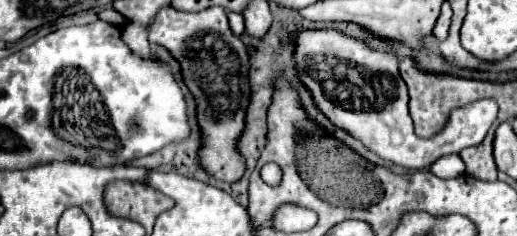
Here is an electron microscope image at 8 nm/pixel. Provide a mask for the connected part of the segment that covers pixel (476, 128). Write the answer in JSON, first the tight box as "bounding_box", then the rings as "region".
{"bounding_box":[296,29,498,169],"region":[[[334,29],[332,31],[302,31],[302,33],[298,33],[298,37],[296,37],[296,65],[298,65],[300,79],[312,91],[320,111],[330,121],[334,121],[336,125],[350,131],[364,145],[368,145],[372,151],[376,151],[382,159],[402,165],[406,169],[426,169],[444,155],[460,155],[462,149],[480,145],[482,139],[486,137],[488,129],[496,121],[496,113],[498,113],[496,103],[484,99],[484,101],[476,101],[476,103],[452,110],[446,125],[436,137],[430,137],[430,139],[418,137],[414,133],[414,125],[408,115],[408,89],[400,77],[398,61],[394,59],[394,53],[384,51],[384,49],[370,49],[366,43],[350,39]]]}

